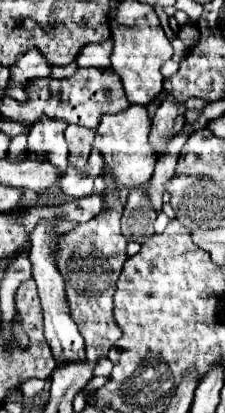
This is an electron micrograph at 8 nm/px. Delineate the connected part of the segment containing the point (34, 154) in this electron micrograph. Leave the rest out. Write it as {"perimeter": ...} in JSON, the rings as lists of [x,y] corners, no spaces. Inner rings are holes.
{"perimeter":[[[38,120],[28,134],[28,158],[50,164],[58,170],[58,180],[68,170],[68,146],[64,140],[66,124],[62,120]]]}

